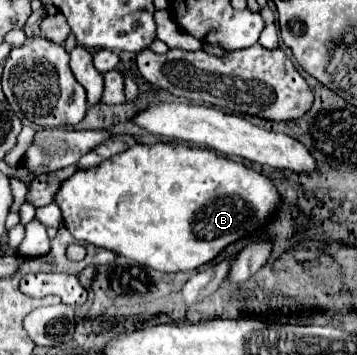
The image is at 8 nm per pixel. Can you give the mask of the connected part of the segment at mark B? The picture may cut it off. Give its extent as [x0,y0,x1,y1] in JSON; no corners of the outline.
[52,142,280,272]

